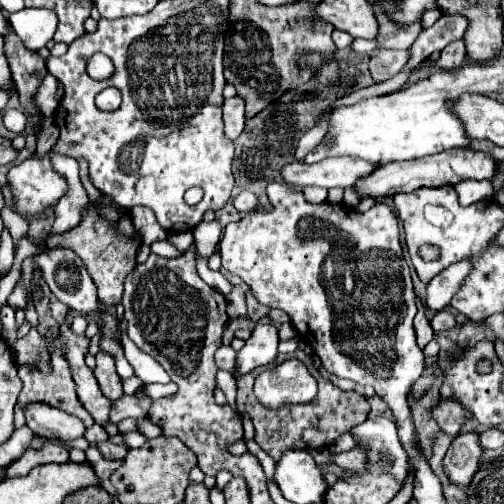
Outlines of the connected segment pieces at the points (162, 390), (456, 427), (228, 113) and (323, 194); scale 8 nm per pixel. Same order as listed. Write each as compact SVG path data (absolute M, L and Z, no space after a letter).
M170 382L168 384L155 383L146 385L146 394L148 394L148 396L153 400L175 394L177 390L178 387L174 382Z
M438 398L438 400L434 402L434 406L430 408L430 414L432 414L432 418L438 422L438 426L440 426L446 434L456 436L456 434L460 432L462 418L464 418L464 410L460 408L458 402Z
M238 96L224 100L224 124L226 124L224 132L230 140L238 138L244 130L244 120L246 120L244 106L246 106L246 102L242 102L242 98L238 98Z
M310 186L310 188L304 188L304 198L306 202L310 204L322 204L326 202L328 190L326 188L316 188L316 186Z

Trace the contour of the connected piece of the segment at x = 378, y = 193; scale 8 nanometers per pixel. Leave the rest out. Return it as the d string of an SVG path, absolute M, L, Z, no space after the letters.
M454 148L454 150L444 150L442 154L432 154L418 160L382 164L374 172L370 172L366 178L360 178L354 184L354 190L360 198L382 198L382 196L394 196L398 192L414 192L420 186L446 186L466 178L474 178L474 180L492 178L494 168L496 168L496 162L490 154L480 154L468 148Z

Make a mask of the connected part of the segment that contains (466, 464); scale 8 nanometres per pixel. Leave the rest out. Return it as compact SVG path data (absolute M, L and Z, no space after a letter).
M462 432L458 434L446 456L444 456L444 472L450 478L452 484L466 490L470 486L474 474L480 470L480 458L484 454L484 448L480 444L478 432Z

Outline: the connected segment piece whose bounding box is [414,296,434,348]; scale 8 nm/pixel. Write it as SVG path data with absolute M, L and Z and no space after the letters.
M416 296L416 302L418 302L418 314L416 314L416 318L414 318L416 342L418 342L418 346L420 346L420 348L424 348L424 346L426 346L426 344L432 340L434 330L432 330L430 322L426 320L426 306L424 306L422 298L420 298L420 296Z

